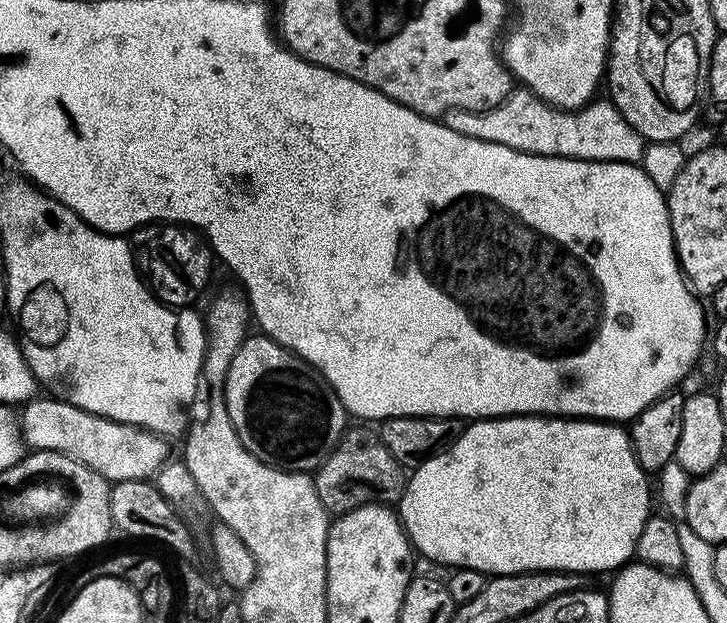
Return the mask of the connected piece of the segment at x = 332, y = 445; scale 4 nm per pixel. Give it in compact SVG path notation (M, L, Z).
M263 334L249 335L242 342L234 362L230 362L230 374L226 374L224 393L226 410L230 410L230 422L234 422L242 446L246 446L254 458L281 468L284 472L315 473L321 462L336 448L337 442L344 437L350 424L344 403L326 382L326 378L305 360Z

